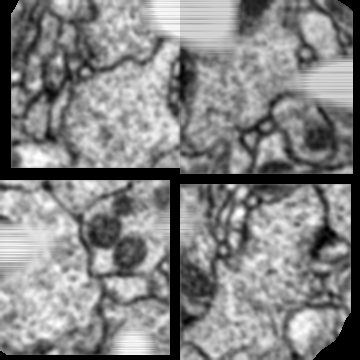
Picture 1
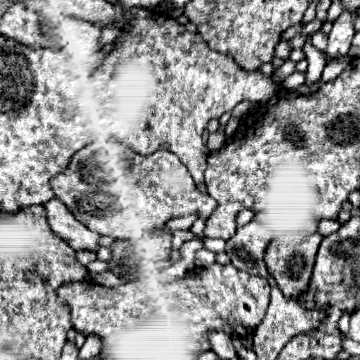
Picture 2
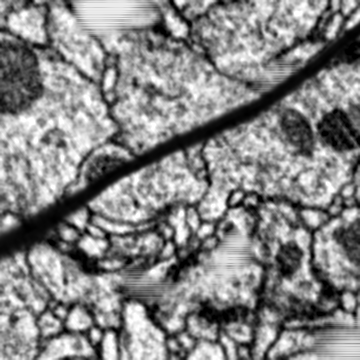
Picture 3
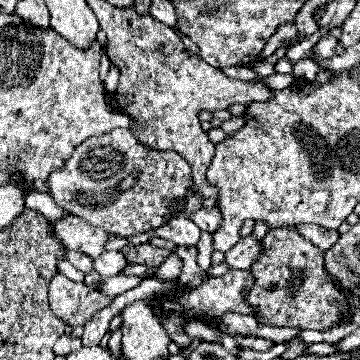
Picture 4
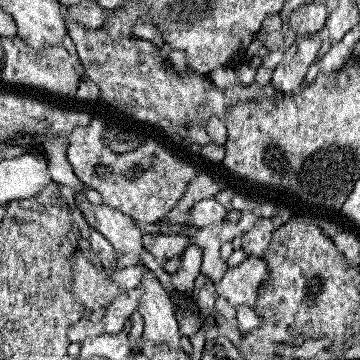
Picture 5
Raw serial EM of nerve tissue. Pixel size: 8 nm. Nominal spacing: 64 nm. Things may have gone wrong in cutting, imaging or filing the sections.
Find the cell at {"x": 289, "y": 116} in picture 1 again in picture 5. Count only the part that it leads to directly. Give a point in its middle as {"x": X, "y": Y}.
{"x": 311, "y": 291}

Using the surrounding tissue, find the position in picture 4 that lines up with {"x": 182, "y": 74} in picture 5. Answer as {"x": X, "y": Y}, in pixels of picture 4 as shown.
{"x": 197, "y": 65}

